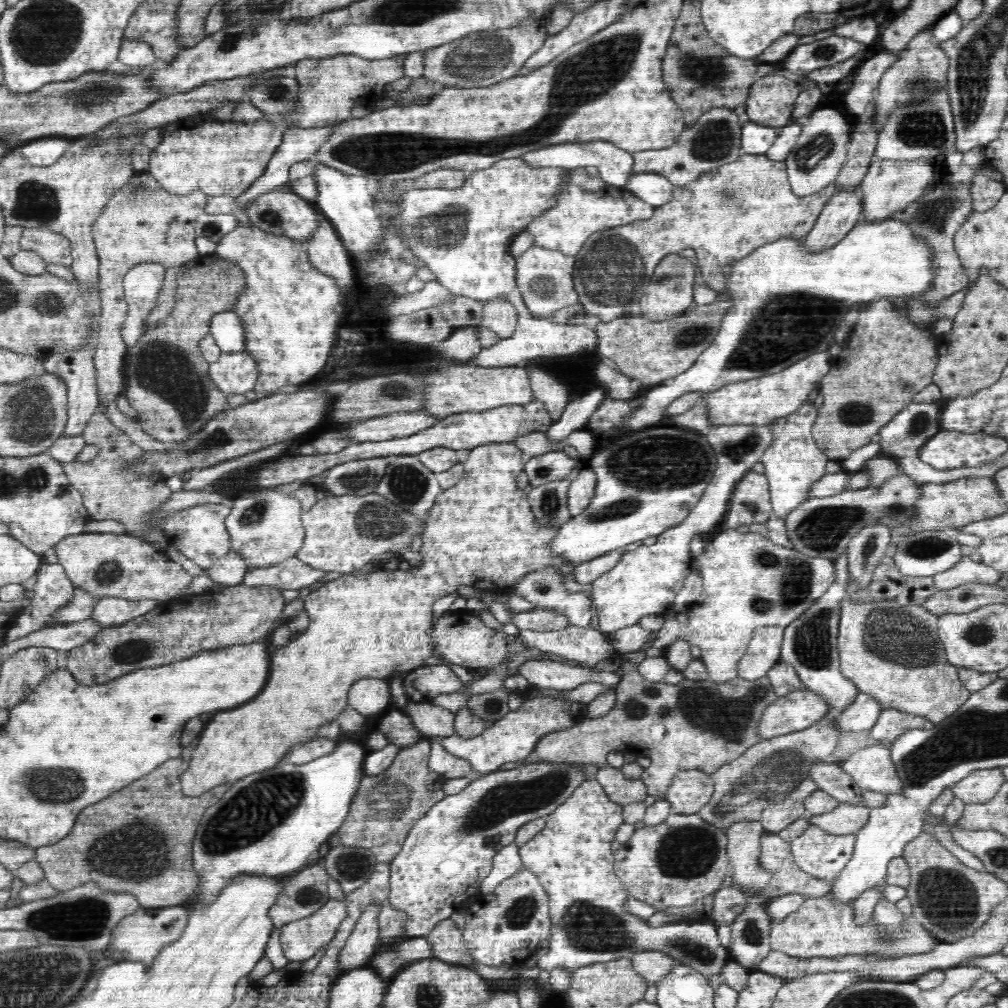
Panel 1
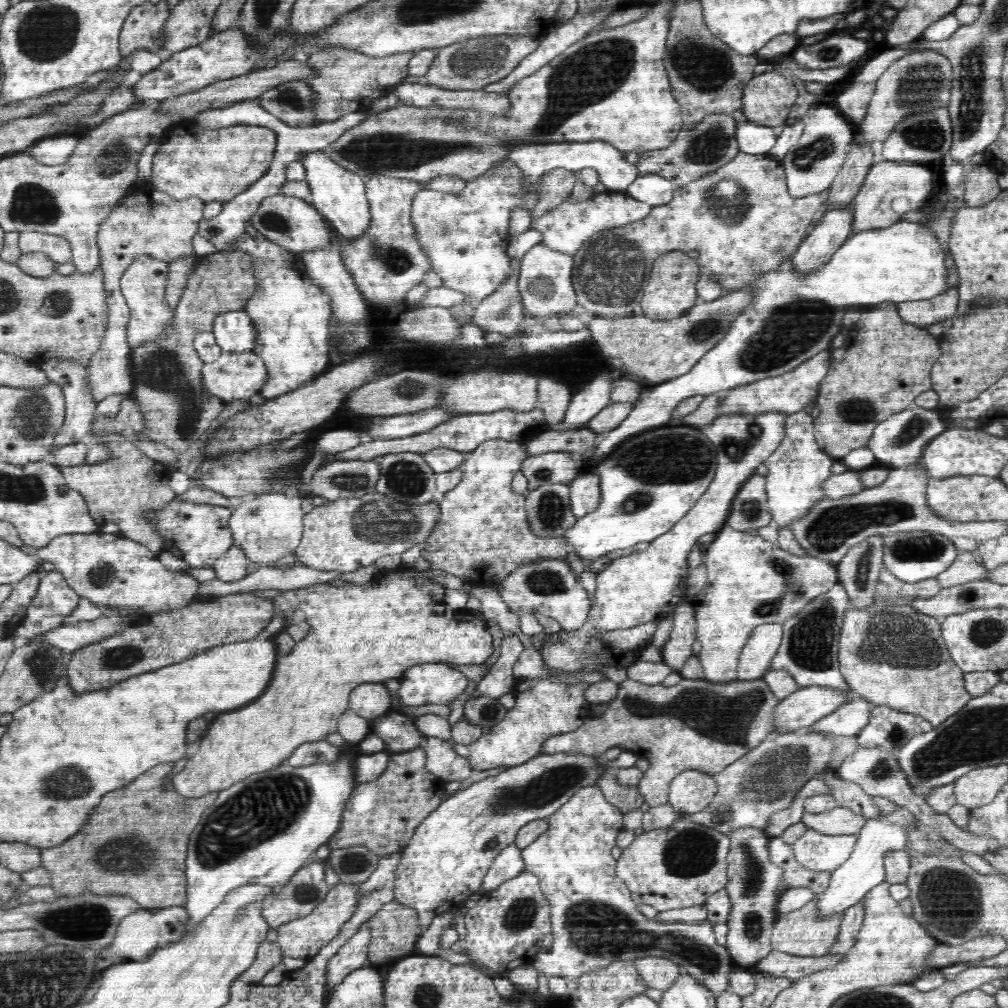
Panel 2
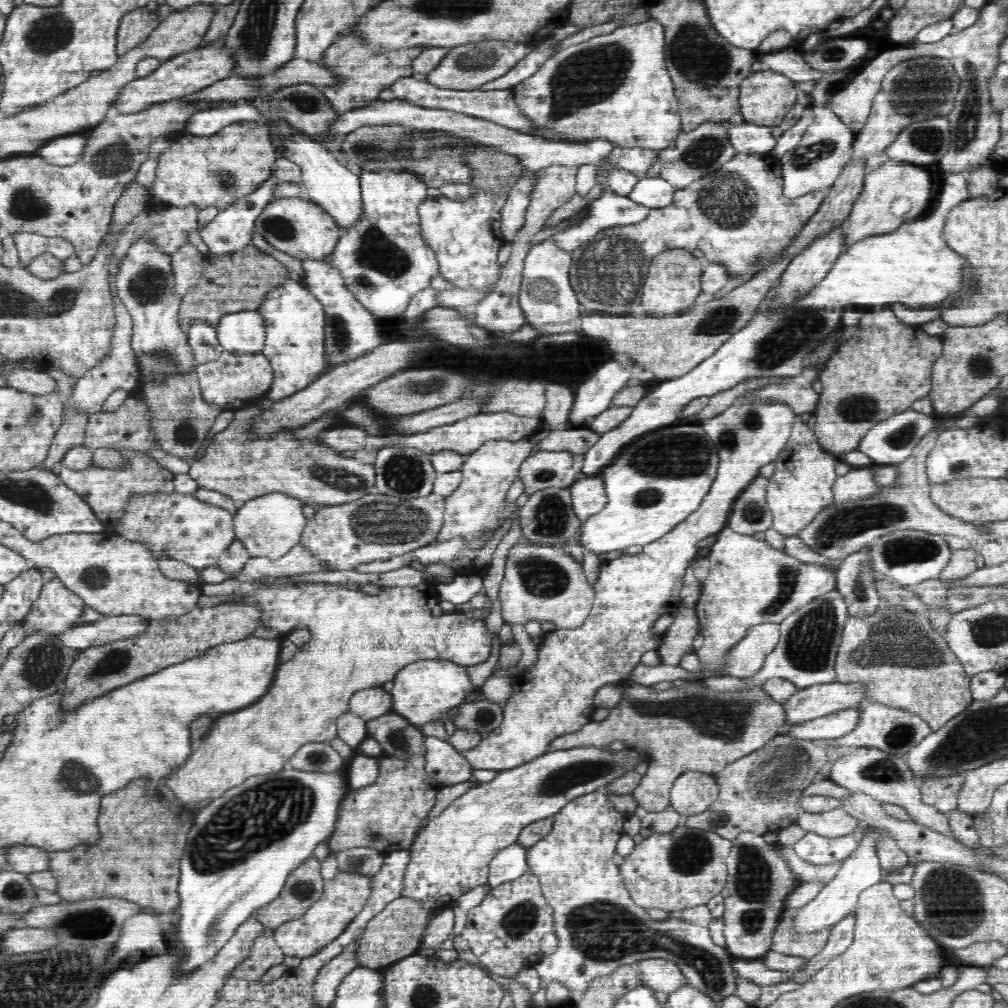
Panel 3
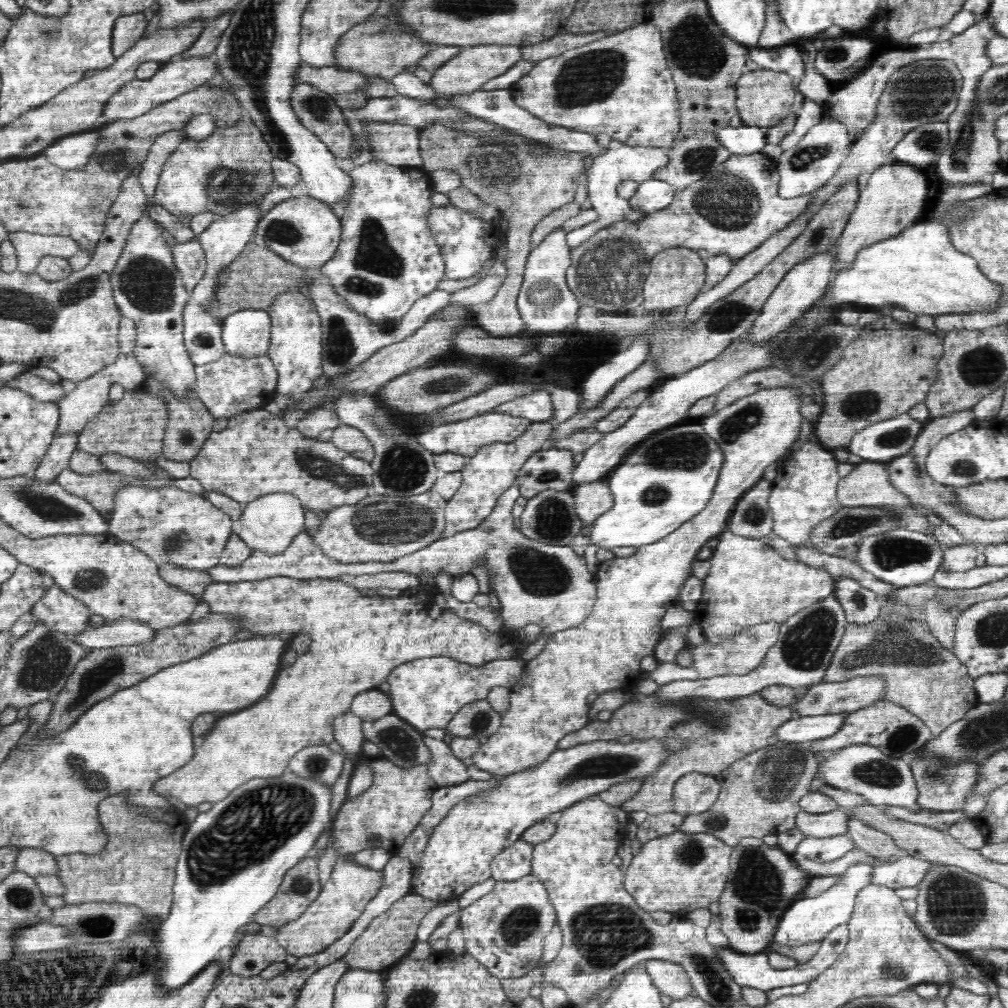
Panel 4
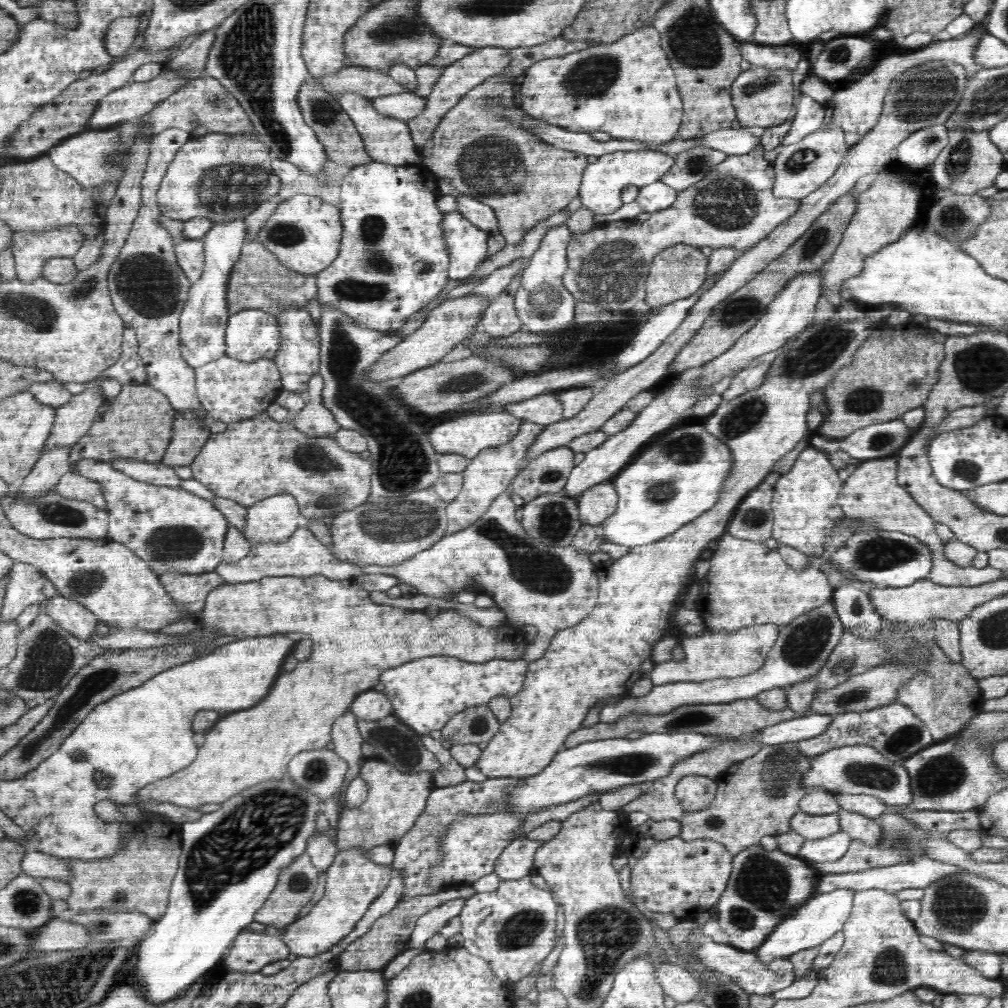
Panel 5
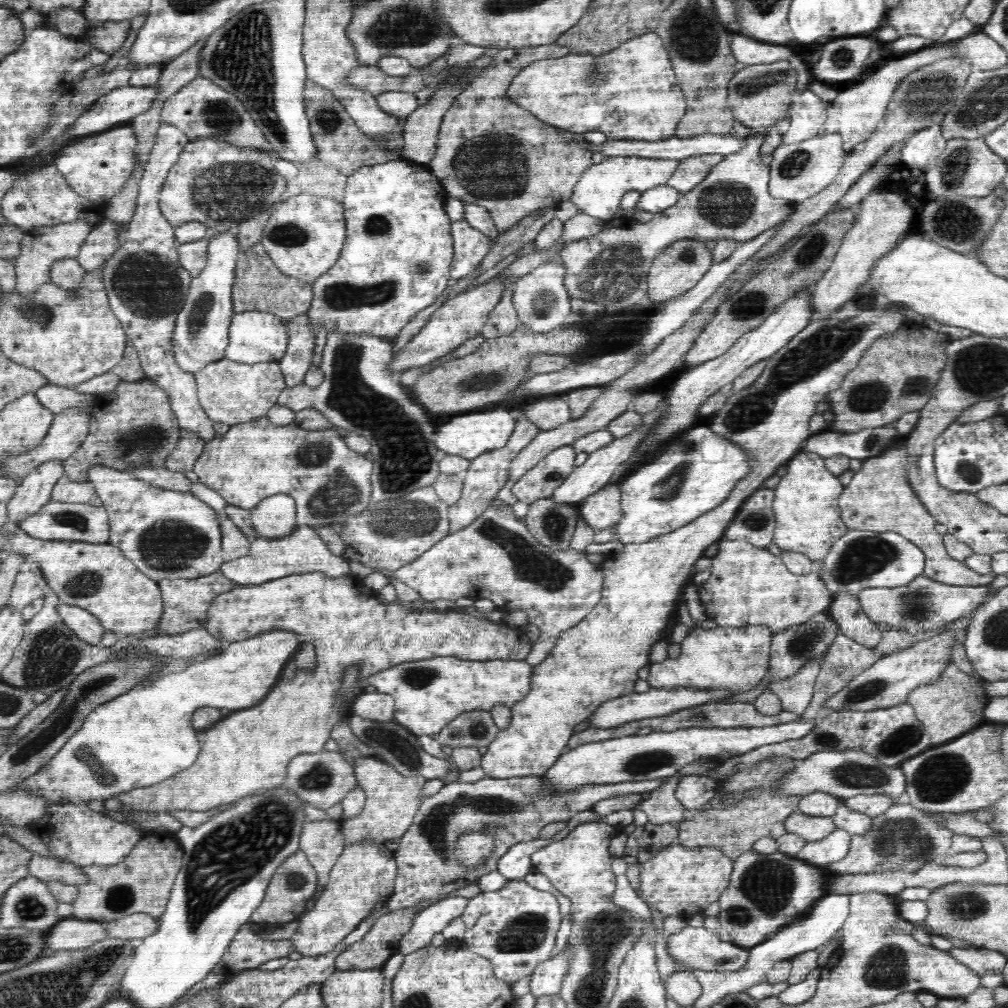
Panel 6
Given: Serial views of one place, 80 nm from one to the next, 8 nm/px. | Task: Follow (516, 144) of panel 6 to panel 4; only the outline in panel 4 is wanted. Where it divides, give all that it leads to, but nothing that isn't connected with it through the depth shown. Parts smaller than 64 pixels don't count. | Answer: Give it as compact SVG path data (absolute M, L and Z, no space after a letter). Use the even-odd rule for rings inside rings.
M603 30L590 32L590 34L568 34L562 31L550 38L550 40L521 47L521 60L537 63L545 58L560 56L560 54L564 54L566 50L572 50L578 48L578 46L596 42L596 40L600 40L604 37L606 37L606 33L603 32ZM444 123L430 125L419 132L419 149L422 167L426 171L458 171L465 188L503 214L507 222L504 237L508 256L504 263L508 274L497 294L486 303L486 308L475 314L474 325L495 337L512 337L525 333L527 327L520 317L517 298L531 251L530 234L544 216L574 200L584 170L584 154L552 149L538 157L536 153L518 149L508 139L504 141L492 137L476 137Z

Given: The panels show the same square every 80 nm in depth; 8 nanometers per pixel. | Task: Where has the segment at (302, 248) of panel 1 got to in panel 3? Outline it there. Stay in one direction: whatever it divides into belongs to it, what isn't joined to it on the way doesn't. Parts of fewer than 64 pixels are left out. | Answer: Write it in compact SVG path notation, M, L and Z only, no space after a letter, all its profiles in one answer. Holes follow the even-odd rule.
M288 278L283 286L269 292L264 303L256 310L265 321L266 340L263 356L268 358L274 371L274 380L266 397L279 401L304 388L308 388L320 375L328 371L325 346L324 307L316 300L316 296Z

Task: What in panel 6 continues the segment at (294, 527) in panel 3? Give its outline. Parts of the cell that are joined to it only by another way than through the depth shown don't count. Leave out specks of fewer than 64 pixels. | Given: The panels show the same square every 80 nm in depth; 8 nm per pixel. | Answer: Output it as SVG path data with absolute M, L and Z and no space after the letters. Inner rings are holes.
M286 493L263 498L249 511L252 517L252 529L258 531L258 536L266 539L286 537L296 524L297 504Z

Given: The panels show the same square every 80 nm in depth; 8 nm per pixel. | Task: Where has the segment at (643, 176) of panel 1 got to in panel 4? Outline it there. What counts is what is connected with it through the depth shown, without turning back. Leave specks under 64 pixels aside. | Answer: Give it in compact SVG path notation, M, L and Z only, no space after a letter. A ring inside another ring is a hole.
M653 178L639 184L629 205L646 213L662 210L672 204L677 191L672 185Z

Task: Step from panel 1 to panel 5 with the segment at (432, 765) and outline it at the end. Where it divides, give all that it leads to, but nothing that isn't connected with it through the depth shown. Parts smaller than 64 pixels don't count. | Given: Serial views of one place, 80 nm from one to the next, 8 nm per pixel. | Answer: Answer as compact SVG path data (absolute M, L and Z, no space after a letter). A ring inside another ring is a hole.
M421 735L421 741L424 748L434 754L436 759L440 761L441 770L436 771L433 775L435 785L437 787L454 786L460 782L467 781L466 768L458 764L457 760L451 755L450 749L444 748L441 741L428 735Z

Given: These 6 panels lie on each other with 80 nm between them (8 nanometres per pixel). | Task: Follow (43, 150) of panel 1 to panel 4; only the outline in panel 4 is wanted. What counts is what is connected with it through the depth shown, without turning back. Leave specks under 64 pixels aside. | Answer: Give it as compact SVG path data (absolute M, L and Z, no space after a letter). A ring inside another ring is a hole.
M98 130L83 131L51 144L42 154L61 170L80 170L90 162L100 138Z

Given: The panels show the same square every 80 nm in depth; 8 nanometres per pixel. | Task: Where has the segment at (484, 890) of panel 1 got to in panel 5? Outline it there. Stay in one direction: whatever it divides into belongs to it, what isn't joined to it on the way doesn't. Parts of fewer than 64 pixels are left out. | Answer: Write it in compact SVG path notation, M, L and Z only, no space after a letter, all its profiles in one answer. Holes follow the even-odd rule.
M516 839L498 857L495 864L495 873L501 880L518 880L534 873L533 862L535 852L544 841Z

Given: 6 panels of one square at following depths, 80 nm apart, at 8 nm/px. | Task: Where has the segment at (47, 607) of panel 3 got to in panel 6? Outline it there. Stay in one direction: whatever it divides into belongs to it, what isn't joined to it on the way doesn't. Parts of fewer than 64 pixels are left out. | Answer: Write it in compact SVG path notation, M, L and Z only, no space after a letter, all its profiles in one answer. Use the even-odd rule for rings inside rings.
M61 601L58 602L58 613L66 626L72 629L80 640L94 646L107 643L105 637L109 632L102 626L99 618L94 617L92 613L78 606L64 604Z

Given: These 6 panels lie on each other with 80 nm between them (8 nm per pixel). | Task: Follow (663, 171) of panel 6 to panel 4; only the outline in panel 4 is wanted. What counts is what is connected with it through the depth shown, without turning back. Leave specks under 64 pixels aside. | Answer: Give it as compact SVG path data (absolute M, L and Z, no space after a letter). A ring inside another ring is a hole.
M613 140L609 144L608 150L604 154L594 157L590 168L585 171L587 197L591 201L592 208L598 213L599 219L570 230L566 234L566 241L568 241L570 248L578 246L581 242L596 234L601 228L613 225L615 222L638 222L641 216L647 213L630 206L629 201L624 200L618 194L618 184L627 179L638 182L638 184L653 179L653 174L666 164L668 164L668 148L633 147Z

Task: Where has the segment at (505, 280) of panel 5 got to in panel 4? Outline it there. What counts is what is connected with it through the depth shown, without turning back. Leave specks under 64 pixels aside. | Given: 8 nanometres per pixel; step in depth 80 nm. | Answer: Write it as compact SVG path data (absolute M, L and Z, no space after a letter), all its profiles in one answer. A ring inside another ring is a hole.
M504 261L494 264L484 278L474 286L453 292L451 304L472 307L480 303L488 303L502 287L502 282L508 274Z

